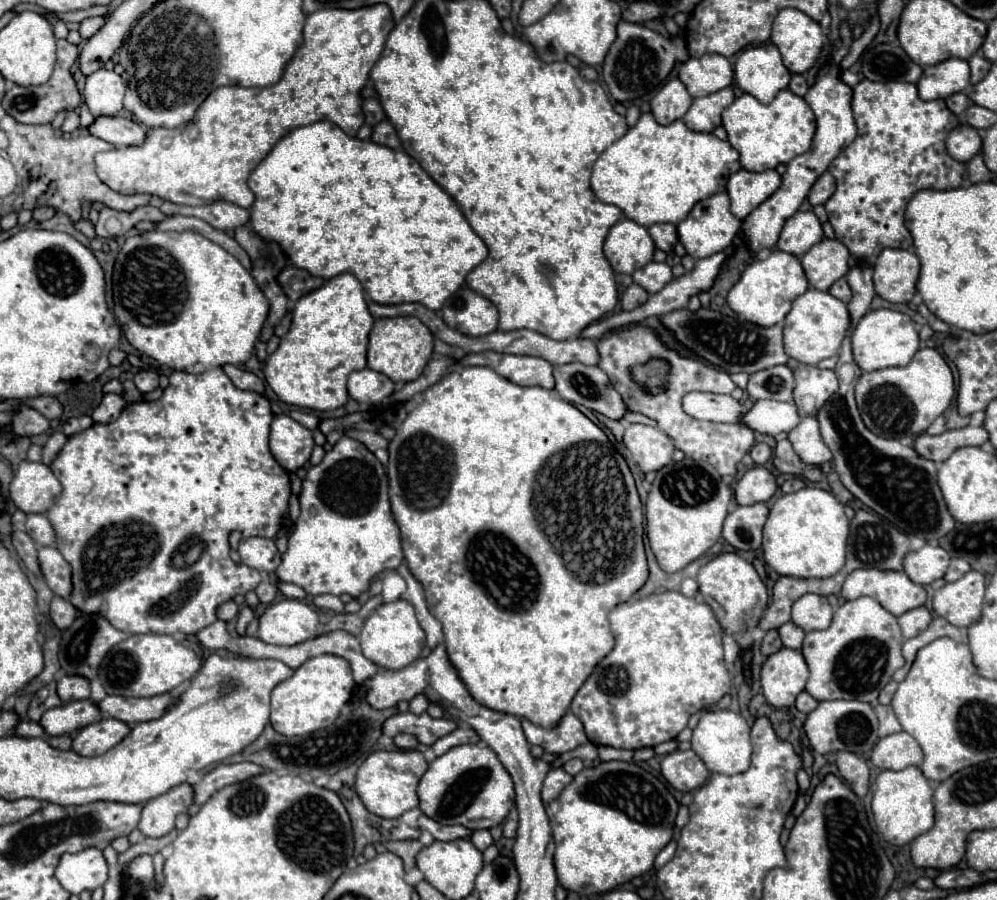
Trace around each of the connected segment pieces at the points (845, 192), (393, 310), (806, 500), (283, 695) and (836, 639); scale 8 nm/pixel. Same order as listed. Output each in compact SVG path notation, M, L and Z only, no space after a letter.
M862 79L852 87L852 111L858 127L858 137L846 147L828 167L836 179L836 193L826 201L828 221L834 227L836 239L842 241L850 255L864 267L872 267L882 249L912 249L912 235L904 225L904 207L916 191L960 187L966 171L964 163L952 159L944 147L946 135L958 125L956 115L942 99L922 101L914 83L900 81L874 82Z
M368 301L368 311L372 317L398 317L398 315L414 315L418 317L422 323L426 323L426 327L444 343L448 345L456 345L466 353L482 353L482 351L496 351L496 353L514 353L514 355L534 355L534 357L542 357L546 361L550 361L552 365L566 365L566 363L584 363L584 365L596 365L598 363L598 349L596 343L592 339L564 339L564 341L554 341L542 333L530 331L530 329L518 329L518 331L494 331L490 335L484 337L468 337L462 335L454 329L450 329L434 311L426 309L420 303L402 303L402 305L380 305L374 301Z
M804 487L782 495L770 509L764 525L762 555L778 573L788 577L832 577L844 565L848 539L848 519L844 505L824 489Z
M318 655L308 659L302 667L294 671L294 675L272 691L272 711L270 711L270 725L274 731L286 737L294 735L308 735L318 729L330 727L338 717L340 709L352 699L356 683L352 679L352 671L346 659L336 655Z
M860 597L844 601L828 629L810 631L804 637L802 655L810 669L806 691L816 701L856 699L872 703L888 685L894 671L906 663L902 657L902 643L904 639L896 617L890 615L876 599Z

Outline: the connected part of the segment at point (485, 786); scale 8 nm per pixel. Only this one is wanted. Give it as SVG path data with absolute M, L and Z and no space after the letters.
M468 743L452 747L430 763L418 783L418 797L422 813L430 819L442 825L462 825L476 831L492 829L506 819L514 803L514 785L490 747Z

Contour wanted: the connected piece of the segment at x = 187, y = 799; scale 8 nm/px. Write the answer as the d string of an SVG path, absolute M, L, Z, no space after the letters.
M190 783L172 787L168 793L158 795L142 805L138 829L146 837L162 837L174 829L174 819L180 813L180 803L188 809L194 803L194 789Z

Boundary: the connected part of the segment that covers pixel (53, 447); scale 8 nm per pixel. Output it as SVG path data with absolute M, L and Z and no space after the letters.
M56 431L56 433L48 439L48 443L44 445L44 451L42 451L42 461L44 461L46 465L50 465L50 463L56 459L56 455L62 451L66 439L68 439L68 437L66 437L62 431Z

